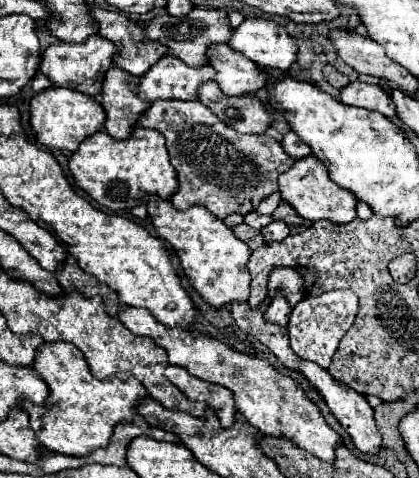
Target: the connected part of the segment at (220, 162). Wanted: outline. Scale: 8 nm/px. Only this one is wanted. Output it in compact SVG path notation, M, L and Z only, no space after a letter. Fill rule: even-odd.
M155 100L137 122L145 128L159 130L167 140L171 164L179 180L179 188L171 196L177 210L201 204L217 218L225 218L231 212L253 212L265 196L277 190L277 176L295 162L275 138L239 134L199 100Z

